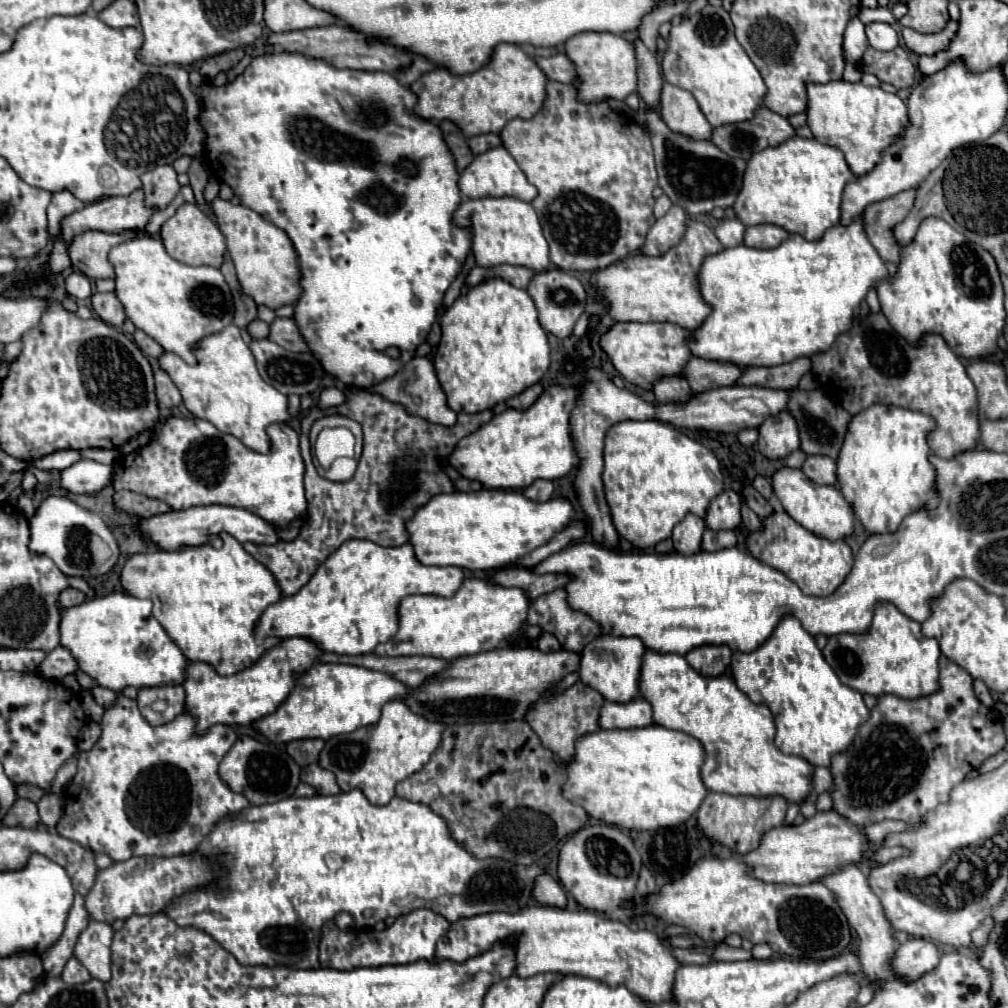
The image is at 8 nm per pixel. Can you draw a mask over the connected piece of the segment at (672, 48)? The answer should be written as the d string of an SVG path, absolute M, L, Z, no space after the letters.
M706 5L700 13L684 19L680 25L672 25L666 43L668 43L668 49L664 51L664 57L662 57L664 79L680 89L690 91L696 97L700 111L706 115L710 125L718 127L724 123L746 121L752 117L754 109L758 109L762 105L762 97L766 93L764 81L762 81L758 69L754 67L754 63L750 61L750 57L746 55L746 51L742 49L742 45L736 41L734 25L730 21L728 11L724 11L724 7Z

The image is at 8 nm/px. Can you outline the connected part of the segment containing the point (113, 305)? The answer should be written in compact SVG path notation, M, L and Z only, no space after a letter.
M94 293L90 303L92 303L94 313L102 321L106 321L106 323L110 323L114 327L120 327L124 323L126 315L124 315L124 311L120 307L120 301L116 299L114 293Z

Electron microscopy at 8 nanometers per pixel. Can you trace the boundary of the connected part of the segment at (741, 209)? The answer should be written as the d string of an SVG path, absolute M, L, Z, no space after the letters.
M792 137L780 143L780 147L766 147L764 151L758 151L756 155L752 155L742 177L742 189L738 191L738 197L732 209L736 217L748 227L760 225L760 223L772 223L772 225L784 227L788 233L800 233L808 241L816 241L824 235L824 231L830 225L838 223L842 189L852 179L854 179L854 173L848 169L844 155L836 147L822 145L816 139Z

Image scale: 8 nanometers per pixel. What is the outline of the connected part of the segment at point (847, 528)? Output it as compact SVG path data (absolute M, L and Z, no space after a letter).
M782 467L780 471L774 473L772 487L774 487L774 495L780 499L788 515L792 515L792 519L796 519L804 529L812 531L814 535L824 537L828 541L836 541L854 533L856 513L838 487L816 485L800 469L790 469L790 467Z

